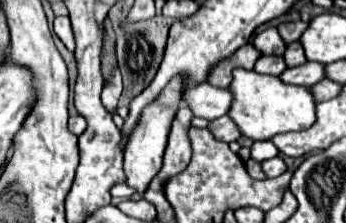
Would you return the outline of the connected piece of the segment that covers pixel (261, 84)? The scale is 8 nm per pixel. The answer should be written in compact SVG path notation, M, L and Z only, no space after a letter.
M234 71L230 83L232 105L228 117L236 123L242 137L252 141L268 141L278 133L308 129L316 119L316 103L306 87L286 85L274 75L260 75L256 71Z

